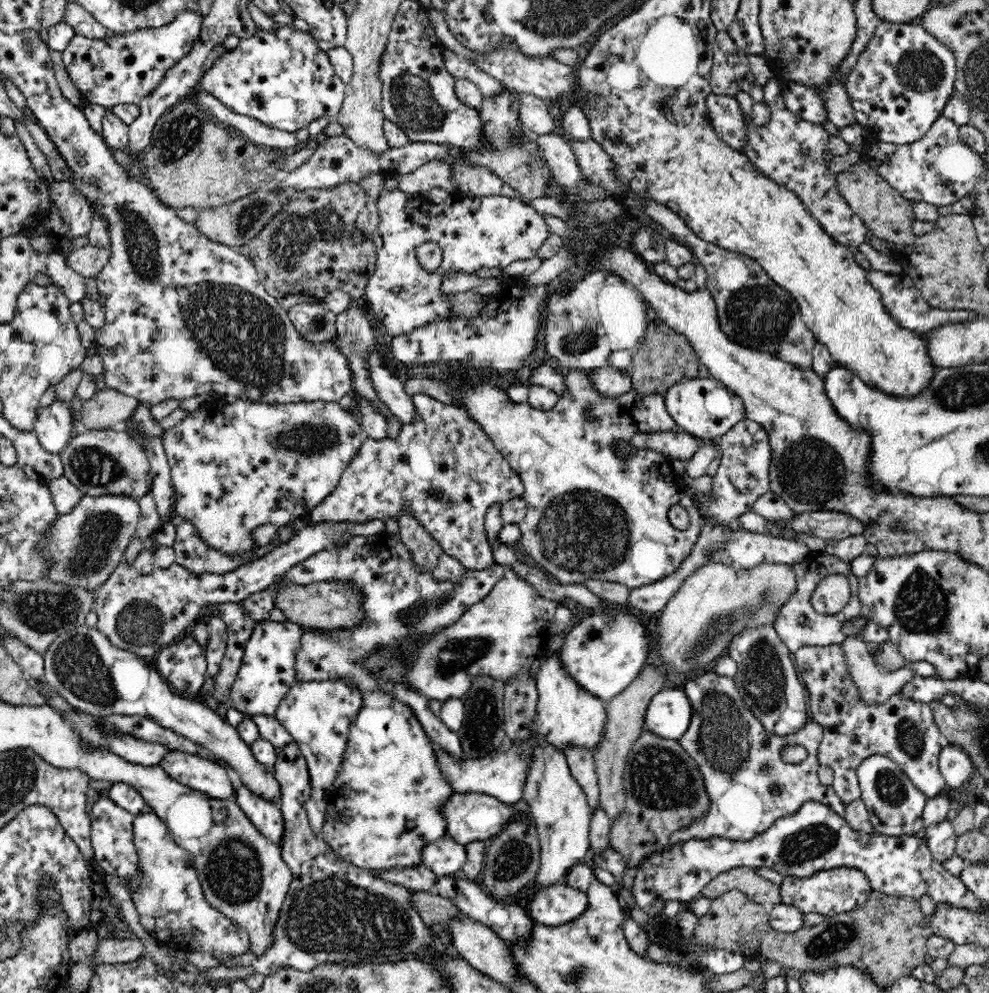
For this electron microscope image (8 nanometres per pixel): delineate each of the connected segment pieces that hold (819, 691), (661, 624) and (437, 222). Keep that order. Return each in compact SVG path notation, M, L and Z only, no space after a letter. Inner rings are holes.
M837 644L800 647L792 654L792 661L807 690L809 714L823 730L818 760L833 770L833 789L843 803L861 798L857 768L864 759L877 755L892 759L929 799L942 794L947 786L938 762L943 741L929 704L898 693L884 704L863 702L848 673L846 653Z
M714 561L702 565L684 580L656 620L651 661L681 681L695 676L694 670L706 668L722 656L734 636L750 628L773 626L779 608L796 590L796 583L795 572L788 564L765 563L744 571Z
M399 188L393 191L384 189L380 198L376 200L376 206L379 210L380 223L370 234L377 252L376 270L368 280L365 294L370 302L369 306L376 314L376 318L382 322L389 338L407 335L429 322L454 316L450 311L452 294L442 294L440 290L442 279L448 271L471 273L484 266L504 269L516 260L534 258L544 240L550 236L548 224L535 208L520 199L506 196L477 197L470 193L456 192L450 194L444 202L433 204L420 193L408 194ZM423 242L437 242L443 250L440 266L434 272L426 271L416 258L416 248ZM394 286L401 288L397 294L392 292Z

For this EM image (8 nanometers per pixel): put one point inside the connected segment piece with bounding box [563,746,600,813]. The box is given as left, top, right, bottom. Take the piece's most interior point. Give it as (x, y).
(581, 761)

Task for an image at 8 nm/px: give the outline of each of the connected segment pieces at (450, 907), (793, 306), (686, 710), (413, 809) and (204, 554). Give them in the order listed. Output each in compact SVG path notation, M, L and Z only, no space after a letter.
M412 891L412 905L426 926L447 925L450 919L463 915L460 909L454 906L454 902L435 895L434 892Z
M644 200L644 215L651 218L669 238L676 236L679 242L692 251L694 261L702 264L707 272L706 288L714 297L720 328L736 343L760 352L774 355L798 369L808 370L813 363L814 333L802 318L796 299L778 286L756 260L720 248L696 236L692 229L663 204Z
M677 683L652 698L645 712L642 731L678 741L689 727L691 716L690 700Z
M381 690L363 697L362 708L352 719L338 776L324 792L326 818L320 836L336 856L373 873L423 864L422 847L445 836L447 824L441 810L454 793L441 773L433 746L431 737L404 702Z
M181 519L176 525L175 541L173 544L176 563L197 576L202 572L222 574L236 570L245 565L243 556L229 556L212 548L198 533L192 522Z

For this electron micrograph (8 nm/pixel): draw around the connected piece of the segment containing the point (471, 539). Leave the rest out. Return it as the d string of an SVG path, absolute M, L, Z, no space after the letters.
M415 394L411 396L415 409L417 410L418 418L413 423L404 425L396 438L390 439L389 437L384 440L374 440L372 438L366 438L360 448L357 456L348 464L348 467L344 468L344 472L340 478L339 484L336 489L322 501L318 506L315 506L311 512L304 518L306 523L339 523L340 521L358 521L358 523L364 521L382 521L389 516L390 518L399 518L399 516L406 510L412 509L412 515L418 519L418 522L422 524L422 527L426 529L426 533L430 533L430 537L438 541L438 545L444 550L444 553L452 559L458 560L466 569L472 570L484 570L492 567L492 564L496 564L494 556L492 555L492 548L488 542L487 534L485 531L485 516L488 508L492 504L500 503L504 504L506 501L510 501L516 498L522 498L525 492L524 484L520 479L520 476L512 470L506 458L496 449L496 446L492 443L492 440L484 433L484 430L476 424L476 422L470 417L468 409L466 407L457 407L452 404L444 404L439 400L426 396L425 394Z

